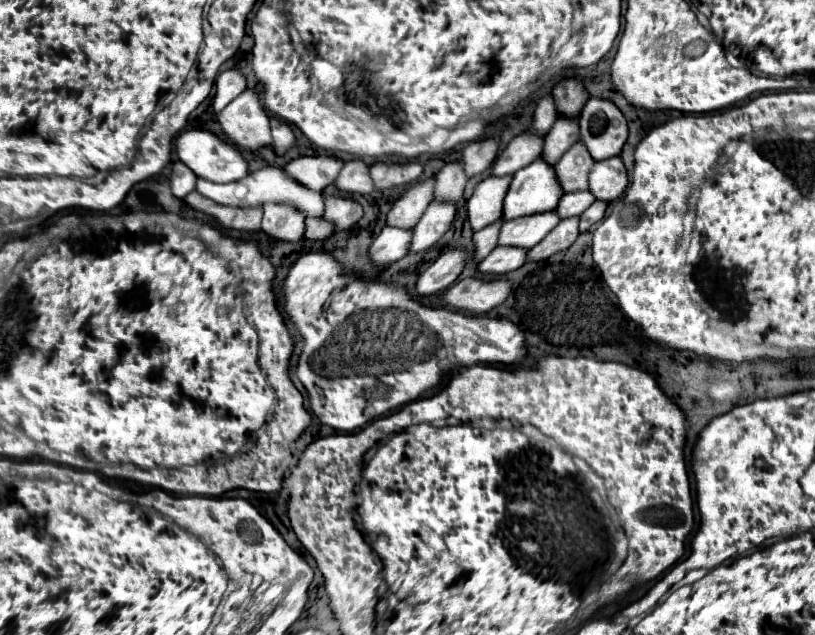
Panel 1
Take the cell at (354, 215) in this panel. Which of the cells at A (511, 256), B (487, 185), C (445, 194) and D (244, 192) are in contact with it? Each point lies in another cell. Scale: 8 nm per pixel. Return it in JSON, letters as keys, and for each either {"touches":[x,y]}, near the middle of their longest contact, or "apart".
{"A":"apart","B":"apart","C":"apart","D":{"touches":[324,206]}}

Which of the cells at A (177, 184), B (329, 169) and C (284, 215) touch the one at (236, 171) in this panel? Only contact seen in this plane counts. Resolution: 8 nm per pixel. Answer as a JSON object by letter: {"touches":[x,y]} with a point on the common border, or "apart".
{"A":{"touches":[188,168]},"B":"apart","C":"apart"}

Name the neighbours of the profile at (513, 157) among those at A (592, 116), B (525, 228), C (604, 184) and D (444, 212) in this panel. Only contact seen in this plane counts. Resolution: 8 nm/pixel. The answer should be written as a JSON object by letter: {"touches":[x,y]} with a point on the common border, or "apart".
{"A":"apart","B":"apart","C":"apart","D":"apart"}

